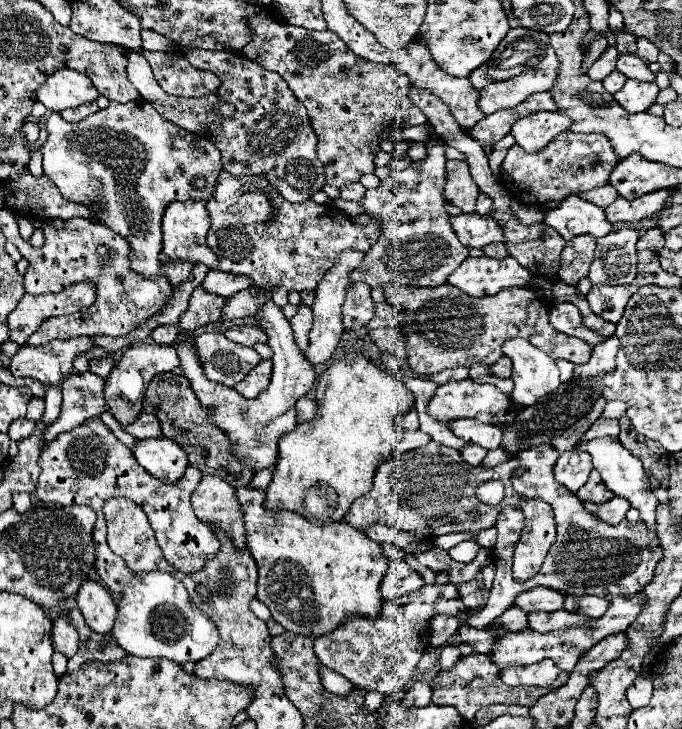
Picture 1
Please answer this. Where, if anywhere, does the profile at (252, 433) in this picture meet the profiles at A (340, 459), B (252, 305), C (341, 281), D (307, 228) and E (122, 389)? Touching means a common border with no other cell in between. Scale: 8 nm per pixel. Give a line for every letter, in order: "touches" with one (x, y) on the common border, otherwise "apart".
A: touches (277, 442)
B: touches (258, 307)
C: touches (308, 361)
D: touches (276, 303)
E: touches (177, 353)

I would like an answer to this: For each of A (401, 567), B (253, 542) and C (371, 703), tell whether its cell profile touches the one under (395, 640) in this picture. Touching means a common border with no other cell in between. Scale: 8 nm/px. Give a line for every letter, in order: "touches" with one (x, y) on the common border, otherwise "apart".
A: touches (404, 595)
B: touches (351, 614)
C: touches (377, 691)

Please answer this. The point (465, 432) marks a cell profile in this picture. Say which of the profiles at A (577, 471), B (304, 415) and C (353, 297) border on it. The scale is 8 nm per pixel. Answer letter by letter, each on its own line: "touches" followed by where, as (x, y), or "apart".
A: apart
B: apart
C: apart

